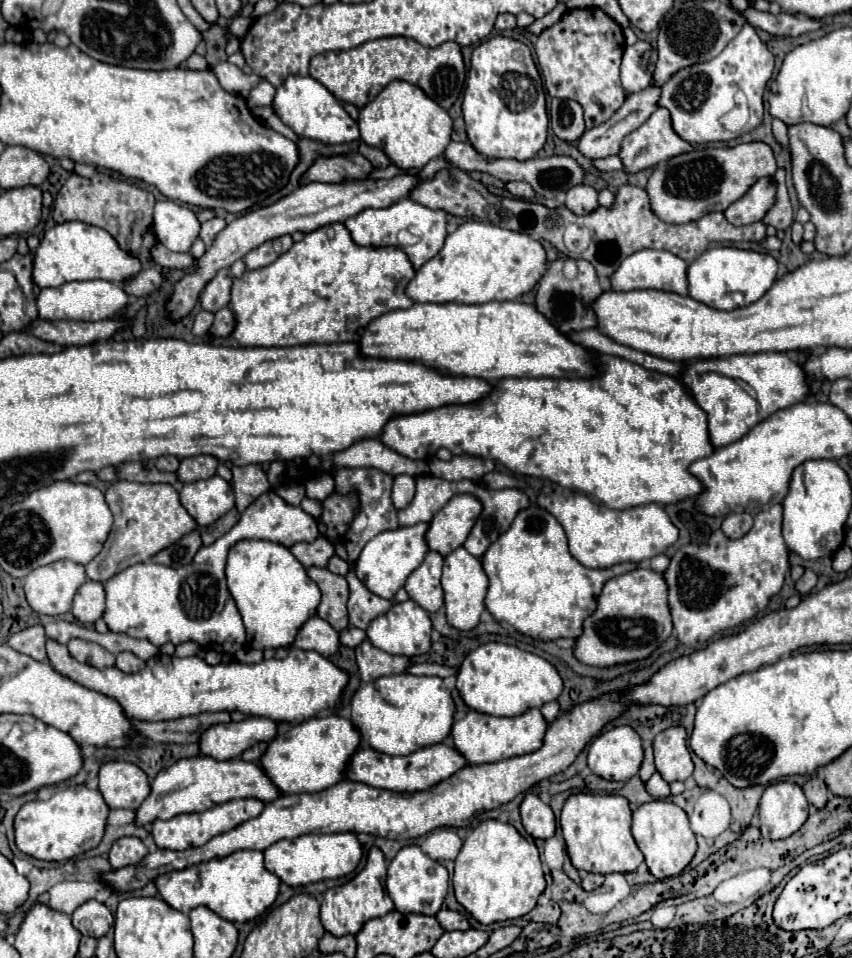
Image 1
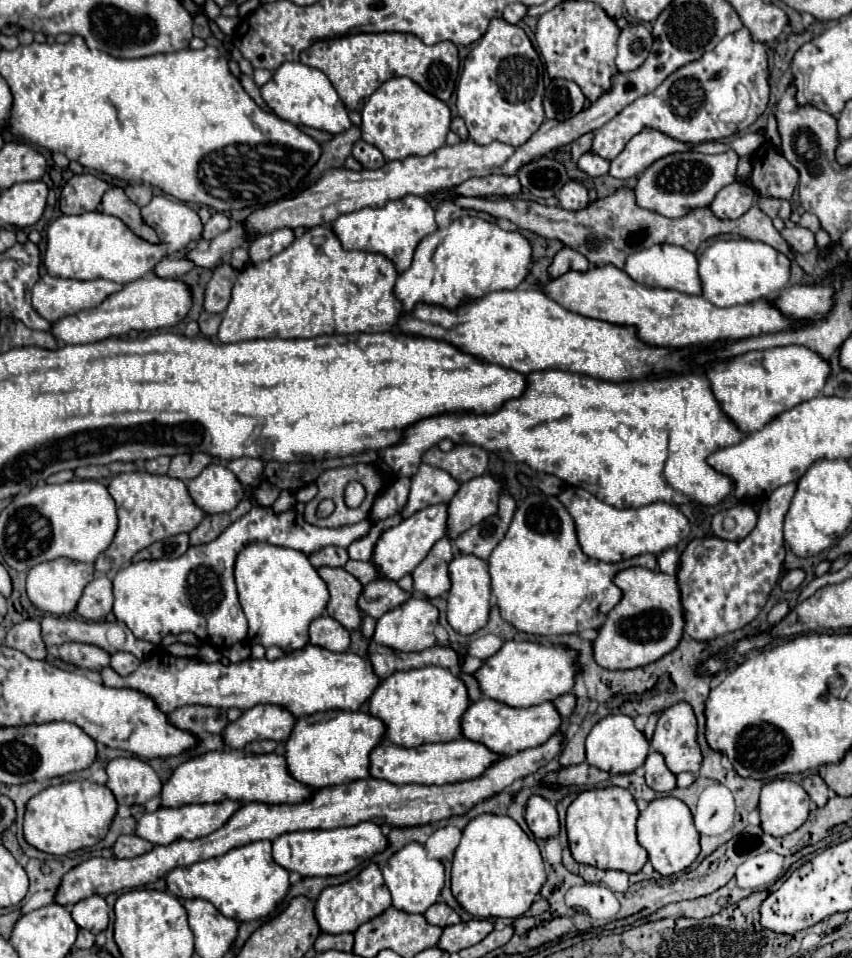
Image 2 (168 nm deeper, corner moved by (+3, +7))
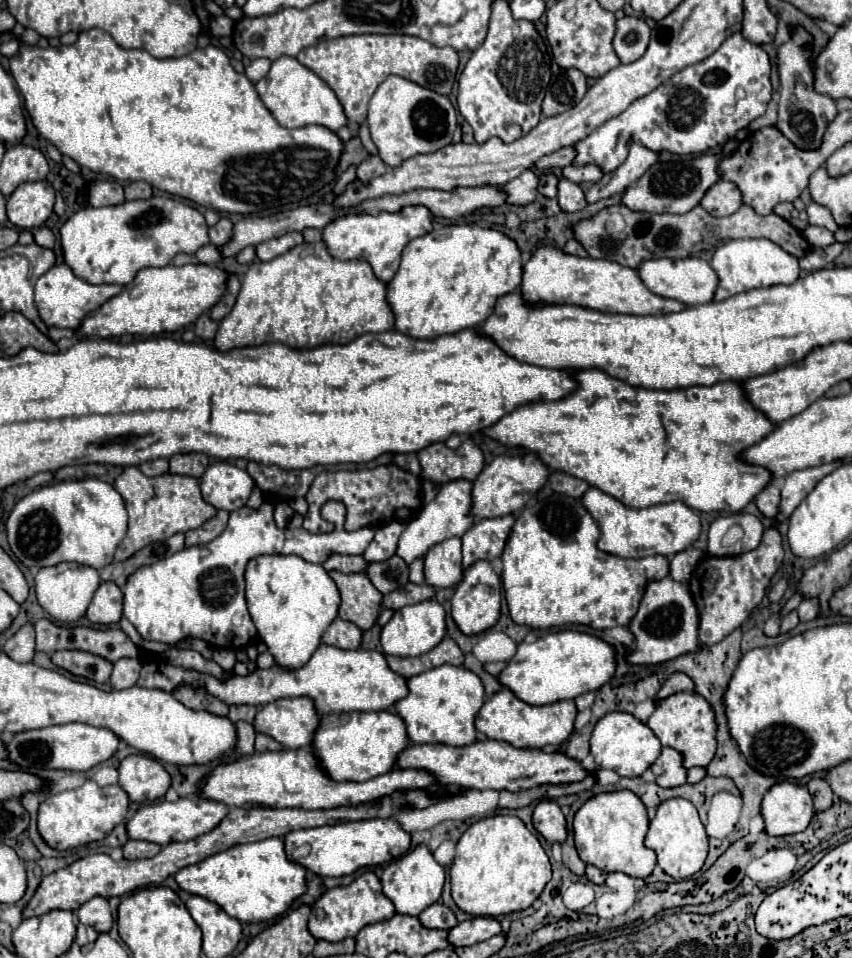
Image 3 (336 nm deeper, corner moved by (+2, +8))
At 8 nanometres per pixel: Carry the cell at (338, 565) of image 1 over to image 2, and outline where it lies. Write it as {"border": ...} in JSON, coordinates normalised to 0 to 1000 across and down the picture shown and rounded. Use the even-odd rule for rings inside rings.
{"border":[[[410,584],[410,586],[403,590],[403,594],[405,594],[407,598],[412,598],[417,604],[421,604],[426,611],[433,609],[435,604],[442,604],[442,602],[445,602],[442,592],[440,592],[438,588],[426,588],[426,586],[414,586],[414,584]]]}

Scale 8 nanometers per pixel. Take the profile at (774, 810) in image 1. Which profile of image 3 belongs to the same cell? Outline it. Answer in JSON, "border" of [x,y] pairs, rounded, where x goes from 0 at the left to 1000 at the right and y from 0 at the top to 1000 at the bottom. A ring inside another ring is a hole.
{"border":[[[930,816],[908,818],[894,835],[894,854],[904,873],[941,868],[955,852],[953,831],[944,820]]]}

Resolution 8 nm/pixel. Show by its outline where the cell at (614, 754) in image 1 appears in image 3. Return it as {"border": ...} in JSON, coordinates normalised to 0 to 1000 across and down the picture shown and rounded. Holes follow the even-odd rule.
{"border":[[[737,743],[711,745],[707,752],[702,752],[692,770],[692,787],[697,789],[700,800],[721,804],[723,808],[737,810],[737,812],[746,812],[756,804],[761,804],[765,795],[775,789],[775,785],[777,785],[777,777],[772,768],[768,768],[768,764],[763,764],[758,756],[754,756]]]}

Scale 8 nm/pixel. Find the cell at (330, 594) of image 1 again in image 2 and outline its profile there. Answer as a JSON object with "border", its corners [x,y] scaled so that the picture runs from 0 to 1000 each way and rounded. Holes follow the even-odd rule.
{"border":[[[374,592],[372,598],[386,615],[381,640],[410,659],[424,654],[424,638],[419,636],[419,623],[426,611],[400,592]]]}

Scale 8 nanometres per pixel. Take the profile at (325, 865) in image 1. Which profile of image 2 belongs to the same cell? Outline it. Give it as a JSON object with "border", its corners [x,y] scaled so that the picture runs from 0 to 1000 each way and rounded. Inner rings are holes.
{"border":[[[428,857],[414,863],[398,863],[386,867],[346,867],[332,870],[320,878],[320,897],[337,909],[346,909],[356,915],[384,915],[403,913],[419,903],[433,899],[440,890],[454,884],[454,876],[447,872],[445,861]]]}

